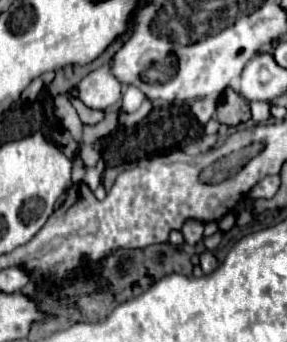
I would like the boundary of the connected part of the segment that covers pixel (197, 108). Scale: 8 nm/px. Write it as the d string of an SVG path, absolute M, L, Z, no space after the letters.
M203 98L203 100L195 100L193 102L193 106L191 106L191 112L195 114L195 118L201 122L201 124L205 124L207 120L211 120L213 118L213 114L215 114L215 100L207 100L207 98Z

